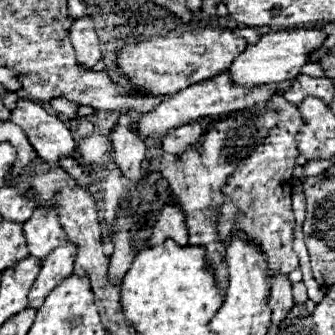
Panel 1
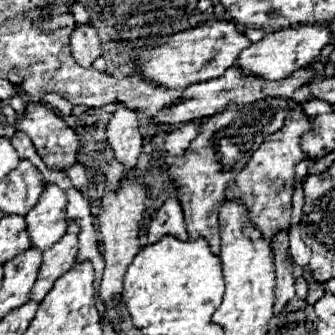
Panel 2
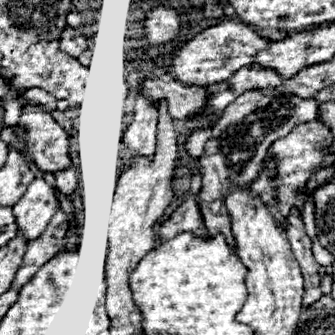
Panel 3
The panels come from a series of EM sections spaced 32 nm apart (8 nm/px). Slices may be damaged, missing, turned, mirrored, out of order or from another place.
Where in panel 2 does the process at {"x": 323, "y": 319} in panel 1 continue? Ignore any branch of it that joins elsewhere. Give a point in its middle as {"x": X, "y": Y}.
{"x": 334, "y": 330}

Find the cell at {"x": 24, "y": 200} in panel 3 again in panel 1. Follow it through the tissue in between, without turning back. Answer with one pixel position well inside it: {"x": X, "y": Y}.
{"x": 44, "y": 233}

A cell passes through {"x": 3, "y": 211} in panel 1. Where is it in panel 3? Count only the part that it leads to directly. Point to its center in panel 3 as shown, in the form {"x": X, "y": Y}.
{"x": 5, "y": 189}

